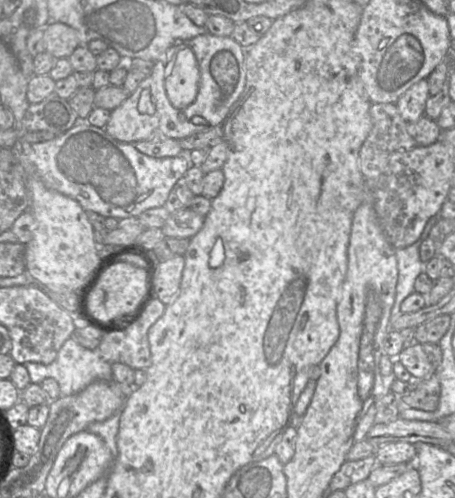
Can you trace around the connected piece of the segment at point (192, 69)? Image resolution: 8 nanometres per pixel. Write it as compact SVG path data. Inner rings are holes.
M176 43L169 48L170 52L165 55L167 59L174 53L174 65L165 79L165 90L171 104L179 109L184 109L194 102L198 94L200 72L193 51L183 43Z

